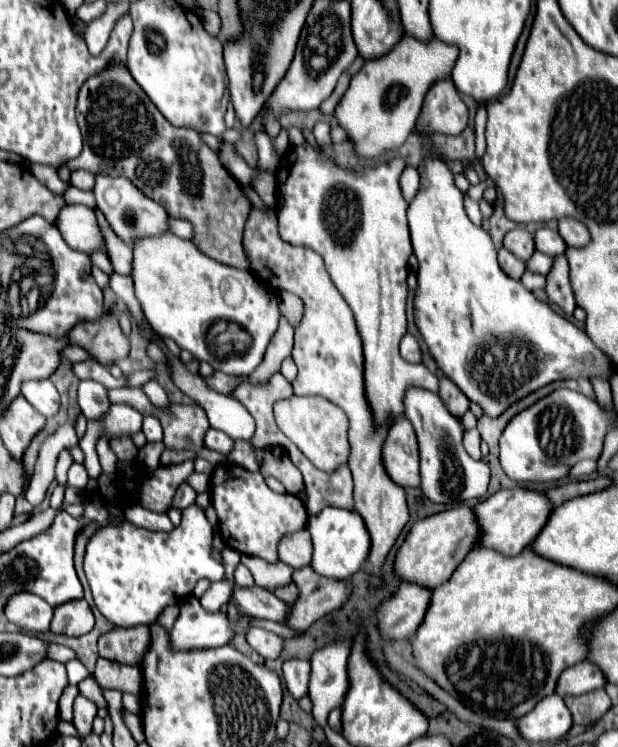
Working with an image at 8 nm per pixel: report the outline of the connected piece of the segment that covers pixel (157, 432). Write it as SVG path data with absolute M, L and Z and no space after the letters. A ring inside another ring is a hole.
M146 416L143 420L142 431L149 442L162 441L163 429L159 420L153 416Z

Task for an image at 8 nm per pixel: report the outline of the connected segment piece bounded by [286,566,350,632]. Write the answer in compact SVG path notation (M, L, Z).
M310 566L294 570L292 582L298 588L298 598L290 604L286 626L296 632L308 630L310 624L340 608L350 596L350 588L344 582L320 578L320 574L316 574Z

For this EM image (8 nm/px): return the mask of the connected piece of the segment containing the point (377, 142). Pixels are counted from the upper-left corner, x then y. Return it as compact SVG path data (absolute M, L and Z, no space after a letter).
M404 34L394 50L384 54L384 58L366 60L336 108L336 118L354 140L356 152L364 158L374 158L386 150L400 148L408 134L414 132L414 122L420 114L428 88L438 80L450 78L456 58L458 48L452 44L434 36L428 42L422 42Z

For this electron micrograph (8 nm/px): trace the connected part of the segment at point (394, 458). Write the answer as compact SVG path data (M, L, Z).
M402 416L388 432L382 446L382 464L386 474L398 486L418 486L418 442L414 428L406 416Z

